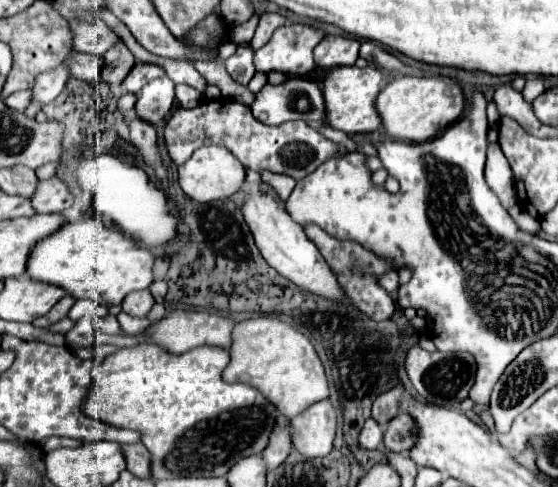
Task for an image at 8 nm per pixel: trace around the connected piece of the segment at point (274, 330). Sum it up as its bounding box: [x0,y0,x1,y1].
[222,315,328,419]

